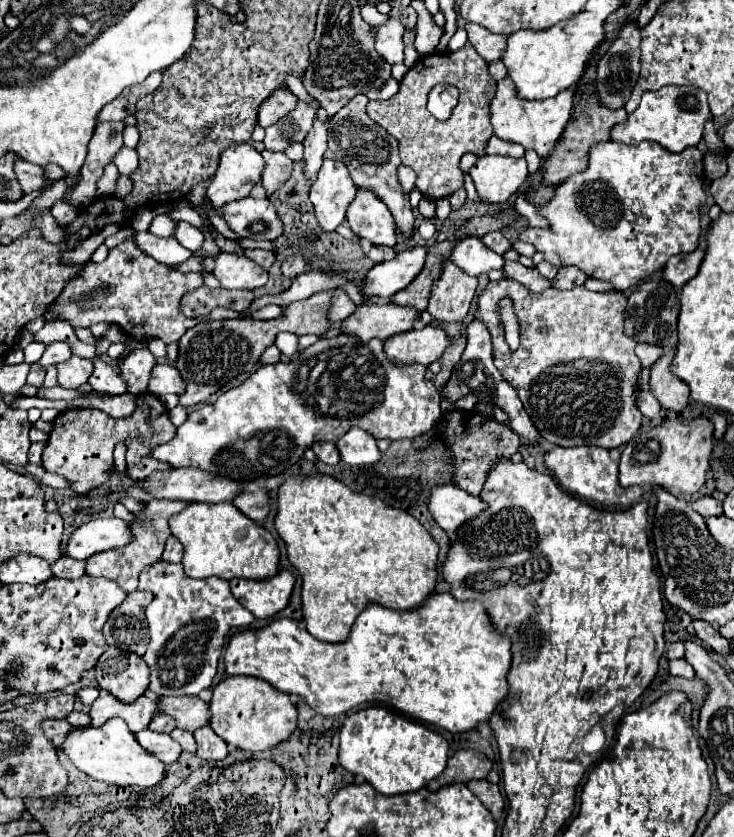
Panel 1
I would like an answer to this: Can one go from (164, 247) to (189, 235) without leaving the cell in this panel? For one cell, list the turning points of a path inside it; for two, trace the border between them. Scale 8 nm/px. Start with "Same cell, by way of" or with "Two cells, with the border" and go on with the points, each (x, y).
Two cells, with the border (174, 237), (177, 239), (177, 242), (181, 244), (181, 246), (184, 246), (186, 249), (189, 249), (192, 253)

